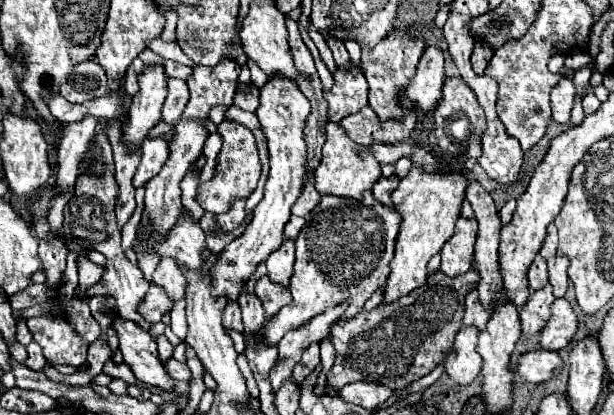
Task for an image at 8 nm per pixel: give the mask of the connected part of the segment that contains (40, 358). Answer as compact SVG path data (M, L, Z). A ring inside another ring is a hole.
M32 341L32 343L26 347L26 351L28 351L28 361L26 361L24 365L28 365L28 367L34 369L34 371L42 371L42 367L46 365L46 359L44 359L44 355L42 355L42 347L40 347L36 341Z

